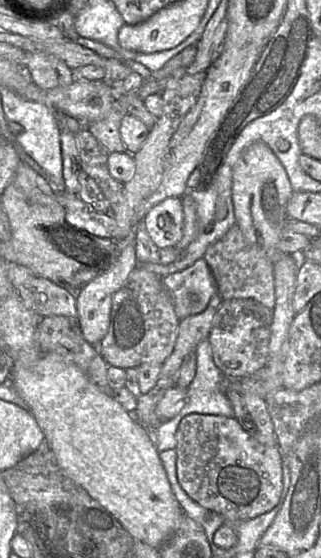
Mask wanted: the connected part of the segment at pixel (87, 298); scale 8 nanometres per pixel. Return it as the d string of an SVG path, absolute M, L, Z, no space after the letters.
M135 228L127 239L124 239L121 252L115 264L106 272L85 284L77 293L77 322L83 338L91 345L98 347L106 336L110 325L110 314L114 294L126 283L130 274L139 266L136 256Z

